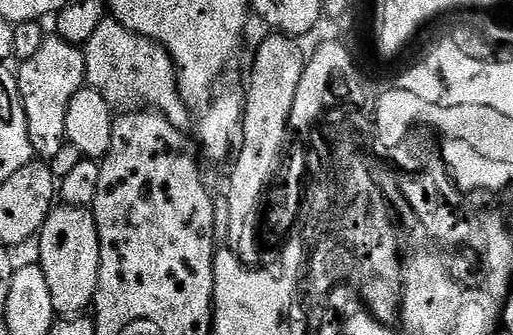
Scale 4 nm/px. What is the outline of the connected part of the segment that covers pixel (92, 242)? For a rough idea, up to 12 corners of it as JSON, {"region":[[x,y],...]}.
{"region":[[55,205],[36,239],[54,313],[91,309],[100,236],[84,206]]}

